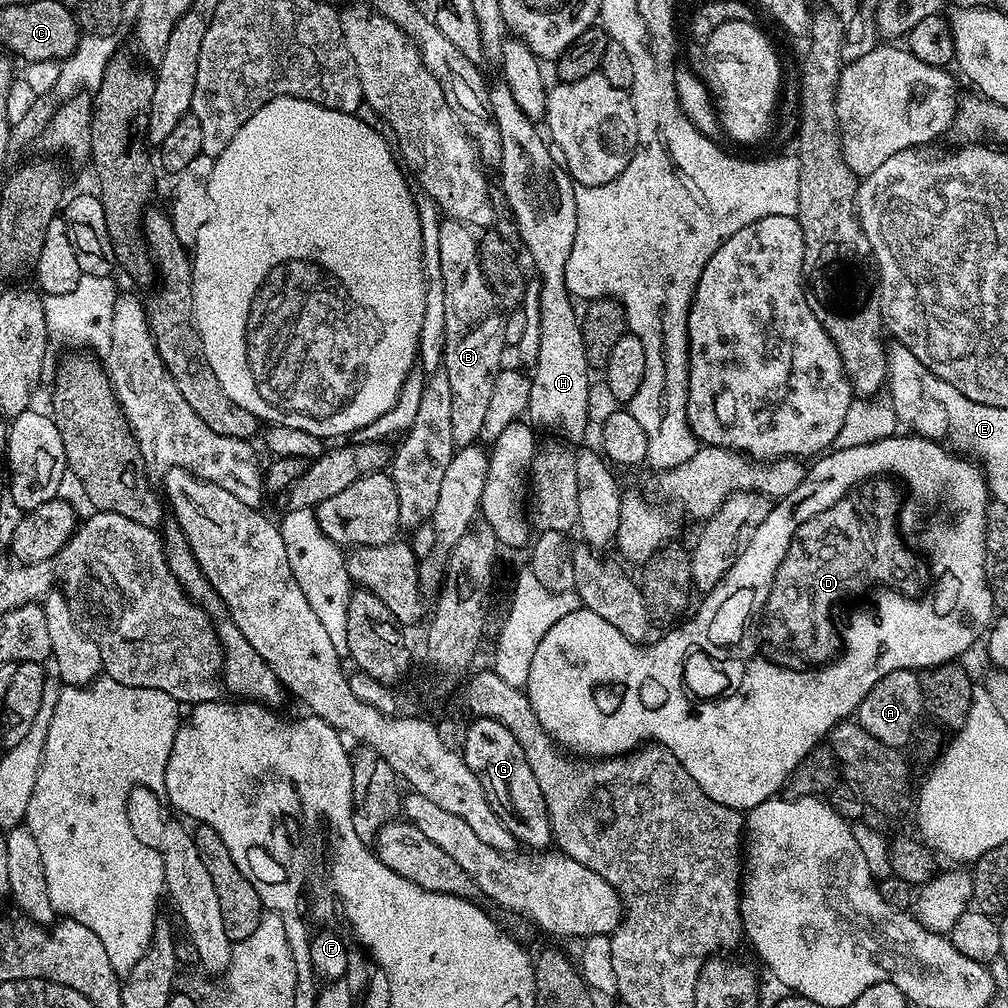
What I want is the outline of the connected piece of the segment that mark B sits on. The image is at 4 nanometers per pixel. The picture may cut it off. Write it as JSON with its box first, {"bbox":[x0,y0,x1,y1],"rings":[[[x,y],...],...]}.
{"bbox":[438,218,505,448],"rings":[[[444,218],[438,230],[438,256],[442,270],[442,290],[446,302],[444,359],[442,369],[450,380],[451,425],[457,448],[479,441],[482,422],[489,409],[496,376],[501,372],[499,359],[504,348],[505,317],[480,265],[478,236],[469,225]]]}

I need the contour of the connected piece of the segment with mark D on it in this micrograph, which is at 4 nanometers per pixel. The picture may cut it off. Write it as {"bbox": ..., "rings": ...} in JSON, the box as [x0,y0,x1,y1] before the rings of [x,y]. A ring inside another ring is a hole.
{"bbox":[526,434,994,810],"rings":[[[895,434],[895,435],[892,435],[892,436],[888,436],[888,437],[882,437],[882,438],[880,438],[880,439],[878,439],[878,440],[876,440],[876,441],[874,441],[874,442],[873,442],[873,443],[872,443],[872,444],[868,444],[868,445],[862,445],[862,446],[853,446],[853,447],[851,447],[851,448],[849,448],[849,449],[835,449],[835,450],[832,450],[832,451],[829,451],[829,452],[828,452],[828,453],[827,453],[827,454],[824,454],[824,455],[821,455],[821,456],[820,456],[820,457],[819,457],[819,459],[817,459],[817,460],[816,460],[816,461],[815,461],[815,463],[816,463],[816,462],[817,462],[817,464],[816,464],[816,465],[814,465],[814,466],[813,466],[813,468],[811,468],[811,467],[809,467],[809,468],[808,468],[808,469],[807,469],[807,471],[805,471],[805,474],[804,474],[804,481],[802,481],[802,483],[800,483],[800,484],[798,484],[798,485],[795,485],[795,487],[793,487],[793,488],[792,488],[792,489],[791,489],[791,491],[789,491],[789,492],[792,492],[792,493],[790,493],[790,494],[789,494],[789,496],[784,496],[784,497],[782,497],[782,498],[781,498],[781,500],[780,500],[780,501],[778,501],[778,502],[777,502],[777,504],[775,504],[775,503],[773,503],[773,504],[772,504],[772,505],[771,505],[771,507],[769,507],[769,509],[768,509],[768,517],[766,517],[766,519],[764,519],[764,521],[763,521],[763,522],[762,522],[762,526],[758,526],[758,530],[754,530],[754,538],[750,538],[750,542],[749,542],[749,543],[748,543],[748,545],[747,545],[747,546],[746,546],[746,550],[742,550],[742,554],[741,554],[741,555],[740,555],[740,557],[739,557],[739,558],[738,558],[738,562],[734,562],[734,566],[730,566],[730,570],[729,570],[729,571],[728,571],[728,572],[727,572],[727,573],[726,573],[726,574],[725,574],[725,575],[724,575],[724,577],[723,577],[723,578],[722,578],[722,579],[720,579],[720,581],[718,581],[718,583],[717,583],[717,584],[715,584],[715,586],[714,586],[714,587],[713,587],[713,588],[712,588],[712,589],[711,589],[711,590],[709,590],[709,591],[708,591],[708,592],[707,592],[707,594],[706,594],[706,595],[705,595],[705,596],[704,596],[704,597],[703,597],[703,599],[701,599],[701,600],[704,600],[704,601],[702,601],[702,602],[701,602],[701,604],[700,604],[700,609],[698,609],[698,610],[697,610],[697,612],[696,612],[696,616],[692,616],[692,615],[689,615],[689,616],[688,616],[688,617],[687,617],[687,620],[688,620],[688,619],[689,619],[689,620],[688,620],[688,624],[684,624],[684,623],[681,623],[681,624],[680,624],[680,625],[679,625],[679,626],[676,626],[676,627],[680,627],[680,626],[681,626],[681,628],[676,628],[676,629],[674,629],[674,630],[673,630],[673,632],[668,632],[668,633],[666,633],[666,634],[665,634],[665,636],[664,636],[664,637],[662,637],[662,638],[661,638],[661,640],[656,640],[656,639],[653,639],[653,640],[652,640],[652,641],[651,641],[651,643],[649,643],[649,644],[648,644],[648,645],[647,645],[647,646],[637,646],[637,645],[636,645],[636,644],[635,644],[635,643],[633,643],[633,641],[630,641],[630,640],[628,640],[628,639],[627,639],[627,638],[625,638],[625,637],[624,637],[624,636],[623,636],[623,635],[622,635],[622,634],[621,634],[621,633],[620,633],[620,632],[619,632],[619,631],[618,631],[618,630],[614,630],[614,626],[610,626],[610,622],[606,622],[606,618],[602,618],[602,617],[601,617],[601,616],[600,616],[600,615],[598,615],[598,614],[594,614],[594,610],[590,610],[590,609],[589,609],[589,608],[585,608],[585,607],[583,607],[583,606],[576,606],[576,607],[573,607],[573,609],[572,609],[572,612],[571,612],[571,613],[570,613],[570,614],[566,614],[566,618],[561,618],[561,619],[560,619],[560,621],[558,621],[558,622],[554,622],[554,623],[553,623],[553,624],[549,624],[549,625],[548,625],[548,629],[547,629],[547,630],[546,630],[546,638],[542,638],[542,639],[541,639],[541,640],[540,640],[540,641],[539,641],[539,642],[538,642],[538,651],[537,651],[537,652],[536,652],[536,653],[535,653],[535,654],[534,654],[534,662],[530,662],[530,678],[529,678],[529,679],[528,679],[528,687],[527,687],[527,689],[526,689],[526,695],[527,695],[527,697],[528,697],[528,701],[529,701],[529,702],[530,702],[530,706],[531,706],[531,707],[532,707],[532,709],[533,709],[533,710],[534,710],[534,714],[535,714],[535,715],[536,715],[536,717],[537,717],[537,718],[538,718],[538,722],[539,722],[539,723],[540,723],[540,725],[541,725],[541,726],[542,726],[542,730],[546,730],[546,731],[547,731],[547,732],[549,732],[549,734],[551,734],[551,736],[552,736],[552,738],[553,738],[553,740],[555,740],[555,741],[556,741],[556,743],[557,743],[557,744],[559,744],[559,745],[561,745],[561,746],[563,746],[563,747],[564,747],[564,748],[565,748],[565,749],[567,749],[567,751],[568,751],[568,752],[569,752],[569,753],[572,753],[572,754],[575,754],[575,755],[576,755],[576,756],[577,756],[577,757],[580,757],[580,758],[607,758],[607,757],[609,757],[609,756],[627,756],[627,755],[628,755],[628,753],[629,753],[629,752],[635,752],[635,751],[636,751],[636,749],[637,749],[637,748],[639,748],[639,747],[641,747],[641,745],[643,745],[643,744],[644,744],[644,743],[645,743],[645,742],[655,742],[655,743],[657,743],[657,744],[660,744],[660,745],[661,745],[661,746],[663,746],[663,747],[664,747],[664,748],[668,748],[668,749],[669,749],[669,750],[670,750],[670,754],[674,754],[674,758],[675,758],[675,759],[676,759],[676,761],[678,761],[678,763],[679,763],[679,764],[681,764],[681,766],[683,766],[683,767],[684,767],[684,769],[685,769],[685,770],[686,770],[686,774],[690,774],[690,778],[694,778],[694,782],[695,782],[695,783],[696,783],[696,786],[697,786],[697,789],[699,789],[699,791],[701,791],[701,792],[704,792],[704,793],[705,793],[705,794],[707,794],[707,796],[708,796],[708,797],[710,797],[710,798],[711,798],[711,799],[712,799],[712,801],[714,801],[714,802],[722,802],[722,806],[730,806],[730,807],[731,807],[731,808],[735,808],[735,809],[737,809],[737,810],[747,810],[747,809],[750,809],[750,808],[753,808],[753,807],[754,807],[754,806],[758,806],[758,805],[759,805],[759,804],[761,804],[761,803],[762,803],[762,802],[766,802],[766,801],[767,801],[767,800],[770,800],[770,799],[773,799],[773,797],[775,797],[775,796],[776,796],[776,795],[777,795],[777,793],[779,793],[779,792],[776,792],[776,791],[778,791],[778,790],[779,790],[779,788],[780,788],[780,791],[781,791],[781,789],[783,789],[783,788],[784,788],[784,787],[785,787],[785,785],[787,785],[787,782],[788,782],[788,777],[789,777],[789,776],[791,776],[791,774],[792,774],[792,771],[793,771],[793,770],[794,770],[794,769],[795,769],[795,768],[796,768],[796,767],[798,767],[798,766],[799,766],[799,765],[800,765],[800,764],[801,764],[801,763],[802,763],[802,761],[804,761],[804,759],[805,759],[805,758],[806,758],[806,754],[810,754],[810,753],[811,753],[811,752],[813,752],[813,751],[814,751],[814,750],[815,750],[815,749],[816,749],[816,748],[818,748],[818,747],[821,747],[821,744],[822,744],[822,741],[823,741],[823,740],[820,740],[820,739],[822,739],[822,738],[823,738],[823,736],[824,736],[824,739],[825,739],[825,737],[827,737],[827,736],[828,736],[828,735],[829,735],[829,733],[831,733],[831,731],[832,731],[832,729],[833,729],[833,728],[835,728],[835,727],[836,727],[836,725],[837,725],[837,724],[839,724],[839,723],[840,723],[840,721],[841,721],[841,720],[846,720],[846,719],[849,719],[849,717],[851,717],[851,716],[852,716],[852,715],[853,715],[853,713],[855,713],[855,710],[856,710],[856,707],[858,707],[858,706],[859,706],[859,704],[860,704],[860,703],[861,703],[861,702],[862,702],[862,698],[866,698],[866,694],[870,694],[870,690],[871,690],[871,689],[872,689],[872,687],[873,687],[873,686],[874,686],[874,682],[878,682],[878,681],[879,681],[879,680],[881,680],[881,679],[882,679],[882,678],[886,678],[886,674],[890,674],[890,673],[891,673],[891,672],[893,672],[893,671],[894,671],[894,670],[906,670],[906,669],[907,669],[907,668],[910,668],[910,669],[913,669],[913,670],[923,670],[923,669],[926,669],[926,668],[933,668],[933,667],[934,667],[934,666],[938,666],[938,665],[939,665],[939,664],[951,664],[951,663],[953,663],[953,662],[956,662],[956,661],[959,661],[959,660],[960,660],[960,659],[961,659],[961,657],[960,657],[960,655],[962,655],[962,654],[963,654],[963,652],[964,652],[964,651],[966,651],[966,650],[967,650],[967,648],[968,648],[968,647],[970,647],[970,646],[971,646],[971,644],[972,644],[972,643],[974,643],[974,642],[975,642],[975,640],[976,640],[976,639],[978,639],[978,638],[979,638],[979,636],[980,636],[980,635],[981,635],[981,636],[980,636],[980,639],[981,639],[981,637],[983,637],[983,636],[984,636],[984,635],[985,635],[985,633],[987,633],[987,632],[988,632],[988,631],[989,631],[989,628],[990,628],[990,625],[991,625],[991,624],[992,624],[992,623],[993,623],[993,620],[994,620],[994,615],[993,615],[993,616],[992,616],[992,612],[993,612],[993,613],[994,613],[994,605],[993,605],[993,603],[992,603],[992,595],[991,595],[991,594],[990,594],[990,586],[989,586],[989,585],[988,585],[988,583],[987,583],[987,582],[986,582],[986,566],[985,566],[985,565],[984,565],[984,559],[985,559],[985,558],[986,558],[986,546],[985,546],[985,545],[984,545],[984,543],[985,543],[985,542],[986,542],[986,514],[987,514],[987,513],[988,513],[988,506],[989,506],[989,503],[990,503],[990,493],[989,493],[989,491],[988,491],[988,481],[987,481],[987,480],[985,480],[985,478],[984,478],[984,474],[983,474],[983,471],[981,471],[981,469],[980,469],[980,468],[979,468],[979,467],[977,467],[977,465],[976,465],[976,464],[975,464],[975,463],[973,463],[973,461],[972,461],[972,460],[971,460],[971,459],[968,459],[968,458],[965,458],[965,457],[964,457],[964,456],[963,456],[963,455],[960,455],[960,454],[957,454],[957,453],[956,453],[956,452],[955,452],[955,451],[952,451],[952,450],[949,450],[949,449],[948,449],[948,448],[947,448],[947,447],[945,447],[945,445],[944,445],[944,444],[943,444],[943,443],[940,443],[940,442],[937,442],[937,441],[935,441],[935,440],[927,440],[927,438],[925,438],[925,437],[924,437],[924,436],[917,436],[917,435],[915,435],[915,434],[904,434],[904,435],[908,435],[908,436],[902,436],[902,434]]]}

